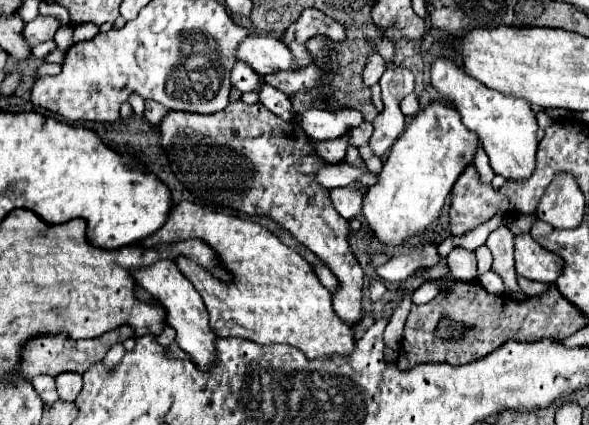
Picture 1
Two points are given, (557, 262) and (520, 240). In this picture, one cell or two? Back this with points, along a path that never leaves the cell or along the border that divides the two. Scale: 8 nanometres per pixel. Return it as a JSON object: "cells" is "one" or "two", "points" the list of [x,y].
{"cells":"one","points":[[537,249]]}

